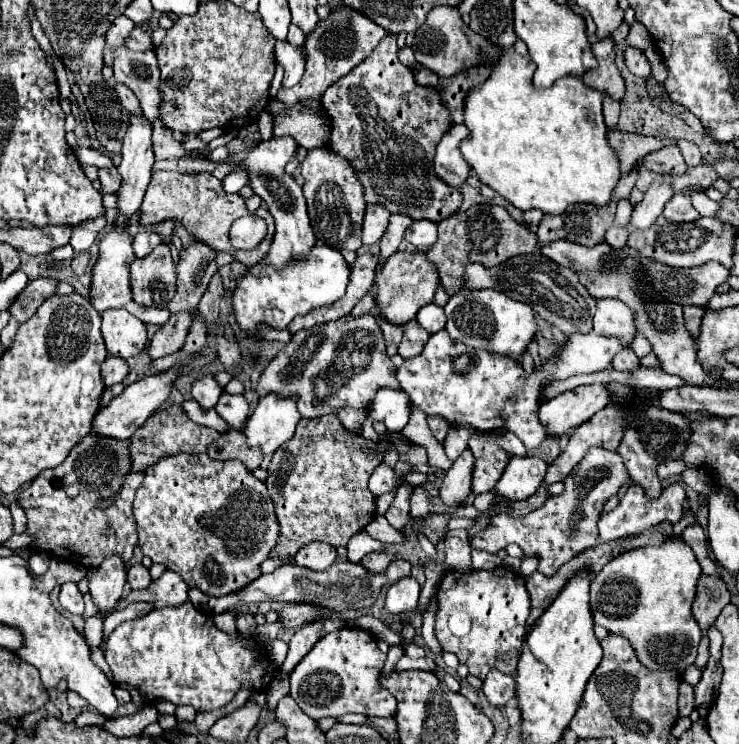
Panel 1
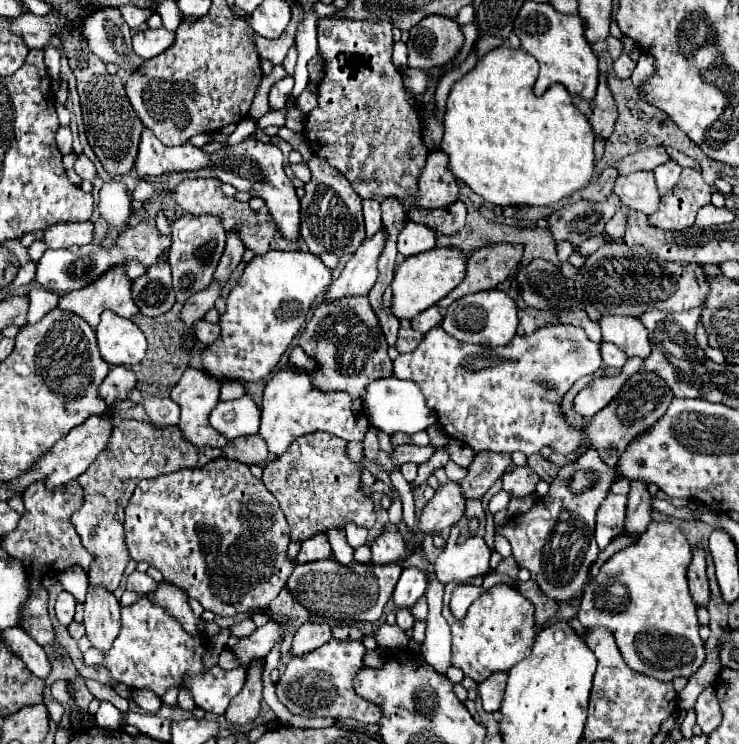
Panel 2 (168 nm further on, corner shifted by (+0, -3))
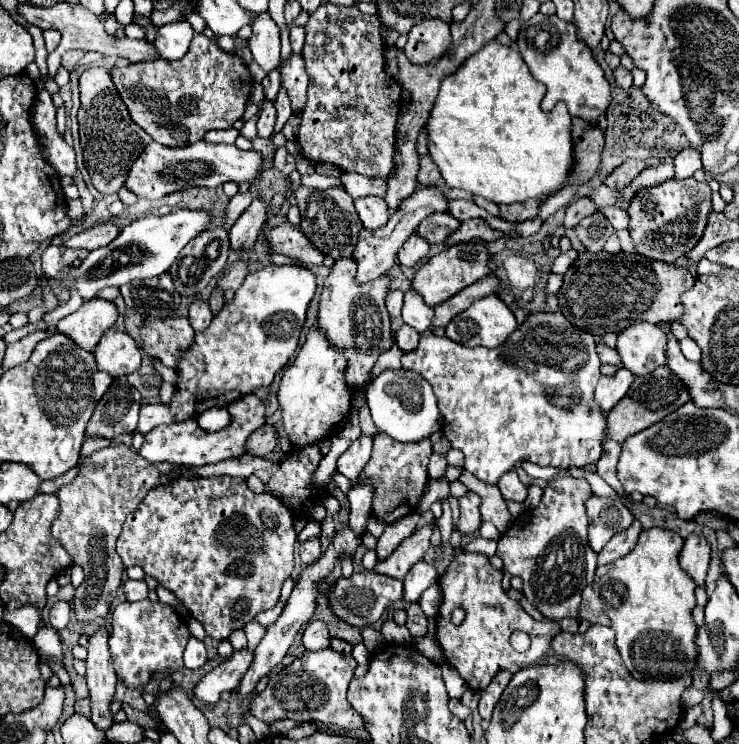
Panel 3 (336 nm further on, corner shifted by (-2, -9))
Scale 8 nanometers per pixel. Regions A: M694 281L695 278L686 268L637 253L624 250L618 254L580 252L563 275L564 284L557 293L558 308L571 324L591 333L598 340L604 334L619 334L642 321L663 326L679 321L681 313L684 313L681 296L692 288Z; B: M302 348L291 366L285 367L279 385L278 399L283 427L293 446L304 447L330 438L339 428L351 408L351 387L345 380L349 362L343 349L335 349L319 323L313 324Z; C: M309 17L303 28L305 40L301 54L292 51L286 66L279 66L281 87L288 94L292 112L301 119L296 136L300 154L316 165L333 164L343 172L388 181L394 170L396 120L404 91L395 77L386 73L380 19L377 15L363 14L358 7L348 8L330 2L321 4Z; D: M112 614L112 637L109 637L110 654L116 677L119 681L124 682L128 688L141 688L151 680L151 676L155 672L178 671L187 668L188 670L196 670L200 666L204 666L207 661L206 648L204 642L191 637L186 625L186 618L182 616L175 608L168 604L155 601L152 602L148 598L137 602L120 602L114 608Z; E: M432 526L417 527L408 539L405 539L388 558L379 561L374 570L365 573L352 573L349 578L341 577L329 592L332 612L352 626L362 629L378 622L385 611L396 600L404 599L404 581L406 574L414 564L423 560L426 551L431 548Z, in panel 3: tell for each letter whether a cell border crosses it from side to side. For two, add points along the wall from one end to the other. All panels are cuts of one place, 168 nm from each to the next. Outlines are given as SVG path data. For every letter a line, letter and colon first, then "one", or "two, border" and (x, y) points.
A: one
B: one
C: two, border (301, 54), (300, 57), (303, 60), (308, 81), (305, 93), (306, 99), (300, 115)
D: two, border (190, 636), (182, 653), (183, 666)
E: two, border (372, 571), (387, 575), (402, 580)

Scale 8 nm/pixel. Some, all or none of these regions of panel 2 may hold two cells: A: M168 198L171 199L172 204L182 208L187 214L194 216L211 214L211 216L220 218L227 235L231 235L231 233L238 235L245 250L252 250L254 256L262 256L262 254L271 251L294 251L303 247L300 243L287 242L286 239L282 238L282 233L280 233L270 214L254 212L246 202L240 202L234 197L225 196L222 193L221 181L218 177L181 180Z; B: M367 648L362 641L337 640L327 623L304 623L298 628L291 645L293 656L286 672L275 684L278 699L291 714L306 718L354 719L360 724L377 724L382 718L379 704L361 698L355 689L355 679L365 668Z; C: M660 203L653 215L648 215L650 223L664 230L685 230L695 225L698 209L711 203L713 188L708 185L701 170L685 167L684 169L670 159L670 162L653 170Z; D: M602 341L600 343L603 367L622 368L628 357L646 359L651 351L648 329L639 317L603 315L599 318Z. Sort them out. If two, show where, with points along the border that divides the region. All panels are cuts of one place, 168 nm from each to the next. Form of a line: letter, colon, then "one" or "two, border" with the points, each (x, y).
A: one
B: two, border (332, 638), (330, 637), (321, 645), (303, 655), (293, 656)
C: two, border (683, 169), (680, 172), (677, 183), (660, 197)
D: two, border (602, 341), (614, 343), (628, 356)

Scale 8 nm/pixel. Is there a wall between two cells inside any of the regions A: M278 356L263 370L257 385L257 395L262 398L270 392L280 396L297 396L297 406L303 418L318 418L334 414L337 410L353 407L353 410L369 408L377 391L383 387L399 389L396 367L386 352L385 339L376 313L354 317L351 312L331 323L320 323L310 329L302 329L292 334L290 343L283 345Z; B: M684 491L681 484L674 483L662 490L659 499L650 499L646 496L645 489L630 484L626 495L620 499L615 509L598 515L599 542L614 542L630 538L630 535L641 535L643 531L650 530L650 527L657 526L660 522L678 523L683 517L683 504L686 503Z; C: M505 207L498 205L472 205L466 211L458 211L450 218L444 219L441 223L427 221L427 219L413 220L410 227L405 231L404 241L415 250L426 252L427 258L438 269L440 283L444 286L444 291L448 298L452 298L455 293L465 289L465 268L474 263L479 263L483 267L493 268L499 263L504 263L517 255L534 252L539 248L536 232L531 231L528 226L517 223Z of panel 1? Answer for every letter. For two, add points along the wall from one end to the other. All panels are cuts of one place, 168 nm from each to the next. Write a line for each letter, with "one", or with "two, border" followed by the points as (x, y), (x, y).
A: one
B: one
C: two, border (437, 224), (436, 239), (430, 247), (424, 250)

